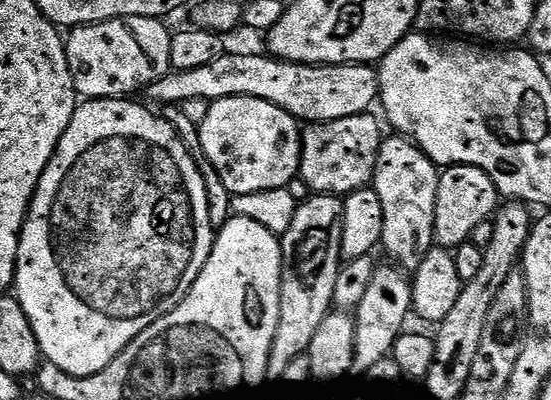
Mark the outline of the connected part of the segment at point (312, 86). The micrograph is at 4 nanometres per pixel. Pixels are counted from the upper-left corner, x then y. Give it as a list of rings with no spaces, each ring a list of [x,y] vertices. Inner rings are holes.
[[[267,58],[264,97],[303,124],[327,123],[353,115],[365,115],[379,98],[378,72],[365,63],[288,63],[285,59]]]

